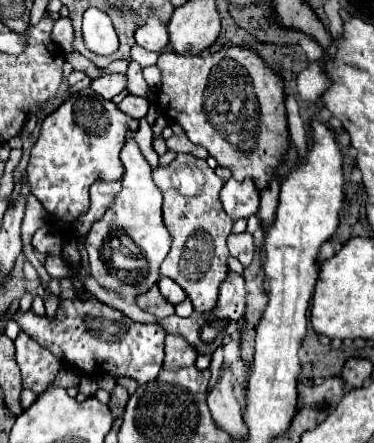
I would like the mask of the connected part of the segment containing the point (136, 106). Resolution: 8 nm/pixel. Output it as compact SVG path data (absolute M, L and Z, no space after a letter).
M127 95L119 105L117 105L123 113L127 113L129 117L133 119L141 119L147 115L147 109L149 109L149 103L145 97L137 97L137 95Z

